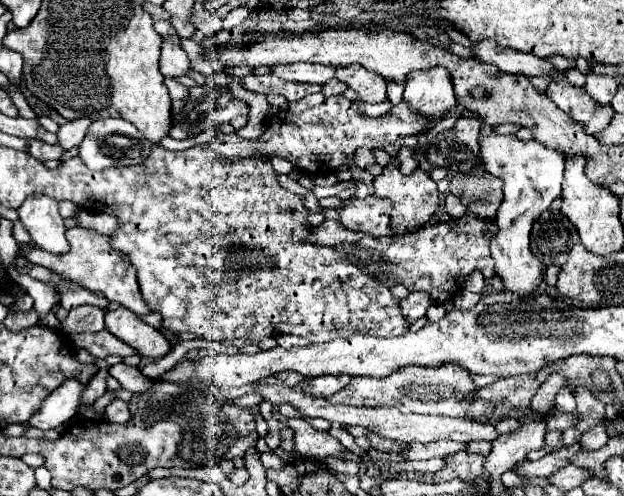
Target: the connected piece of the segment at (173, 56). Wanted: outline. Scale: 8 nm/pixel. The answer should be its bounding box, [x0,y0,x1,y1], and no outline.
[159,43,191,77]

